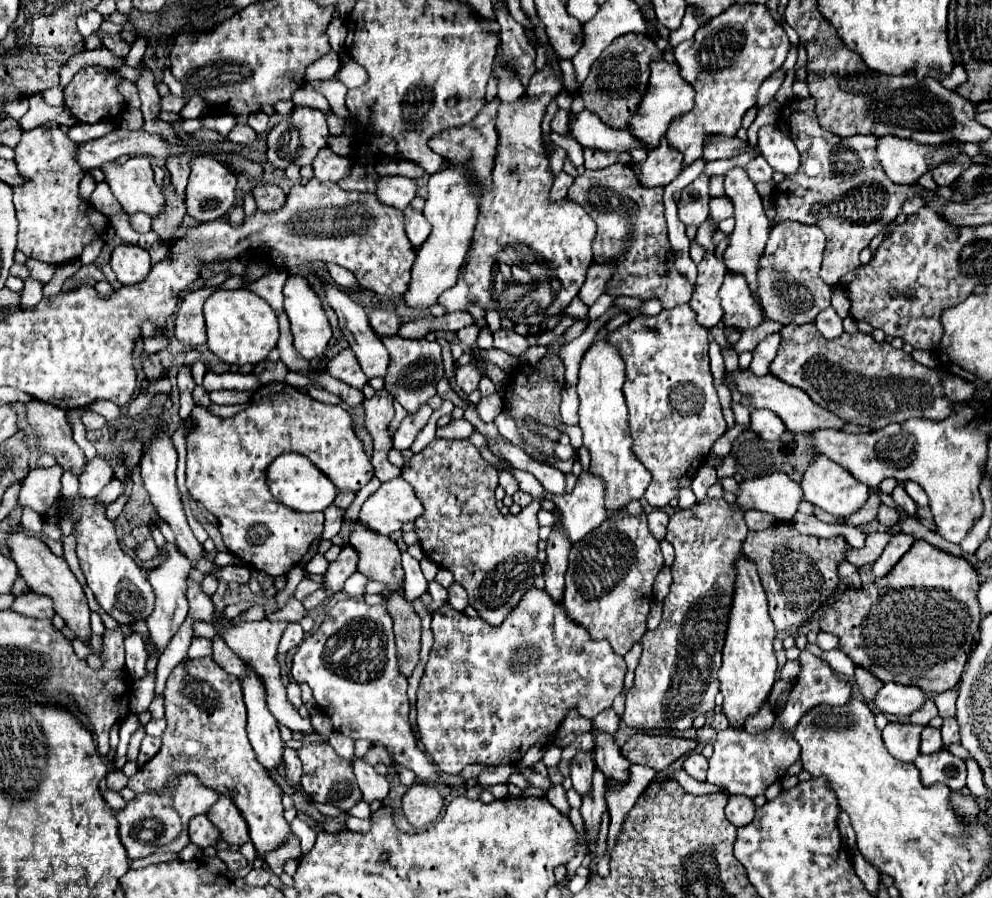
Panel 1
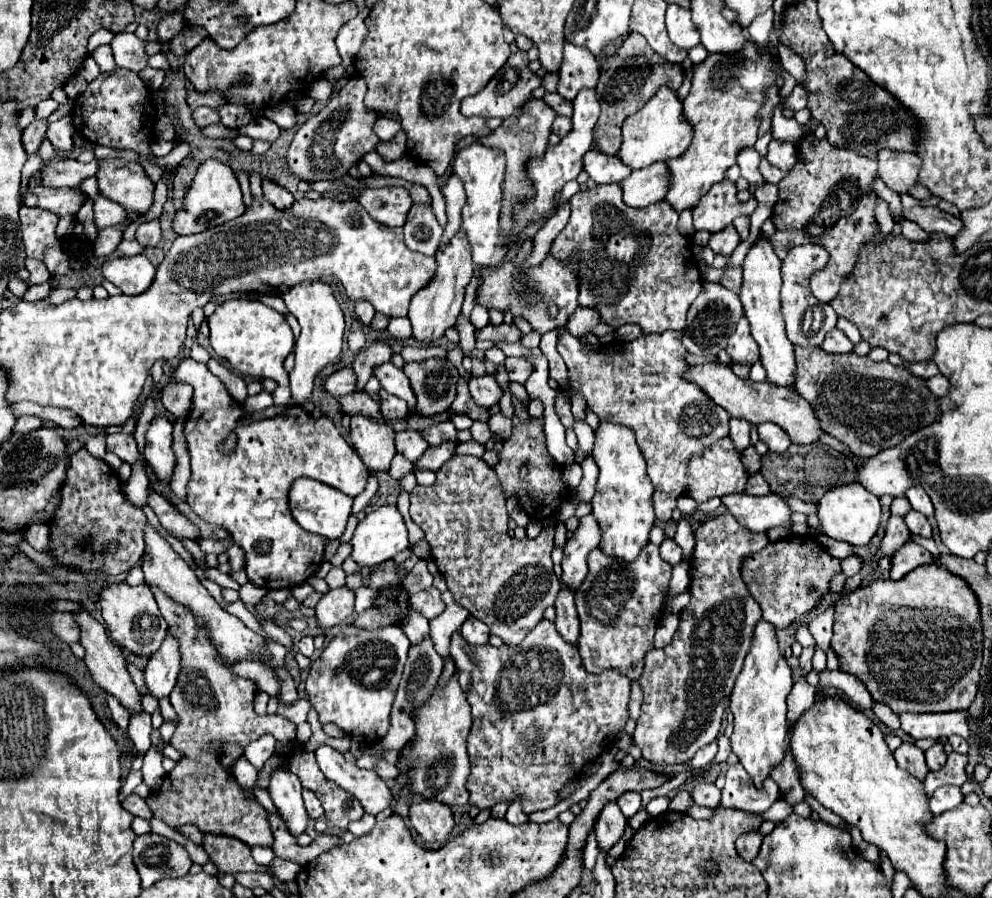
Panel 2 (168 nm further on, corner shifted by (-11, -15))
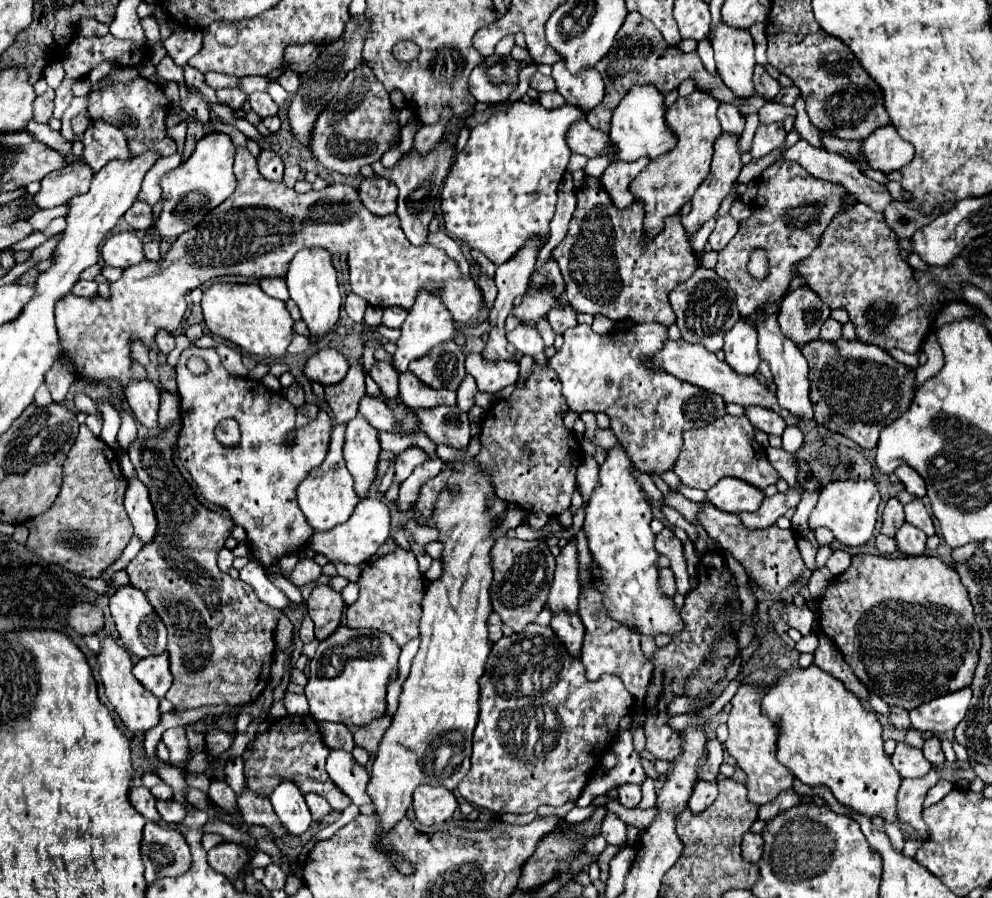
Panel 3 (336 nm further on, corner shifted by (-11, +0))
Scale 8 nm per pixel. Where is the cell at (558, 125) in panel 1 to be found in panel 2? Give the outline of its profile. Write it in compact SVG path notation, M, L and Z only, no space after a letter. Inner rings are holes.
M556 117L554 119L554 123L552 123L552 133L556 133L558 137L564 137L568 131L572 129L572 121L570 121L570 117Z

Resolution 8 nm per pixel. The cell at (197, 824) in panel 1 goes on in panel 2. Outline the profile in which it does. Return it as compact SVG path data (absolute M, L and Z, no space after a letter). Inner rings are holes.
M182 825L182 827L176 827L176 831L180 831L184 837L188 837L188 839L192 839L196 845L202 845L202 841L204 841L204 835L196 829L196 827L192 827L192 825Z

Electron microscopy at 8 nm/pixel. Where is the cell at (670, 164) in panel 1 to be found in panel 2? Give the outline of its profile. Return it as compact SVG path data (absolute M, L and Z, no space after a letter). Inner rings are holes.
M654 163L650 167L632 171L622 185L622 201L628 207L646 207L658 203L666 195L666 185L670 181L670 173L666 163Z

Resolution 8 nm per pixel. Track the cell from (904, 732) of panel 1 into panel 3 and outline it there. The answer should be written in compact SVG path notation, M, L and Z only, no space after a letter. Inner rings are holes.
M906 742L896 744L896 752L892 754L892 764L898 768L902 778L922 778L932 768L930 762L926 762L924 752L920 748L908 746Z

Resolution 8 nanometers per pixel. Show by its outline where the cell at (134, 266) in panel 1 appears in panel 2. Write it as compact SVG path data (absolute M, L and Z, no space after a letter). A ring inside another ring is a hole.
M146 255L134 257L110 257L102 265L102 277L122 289L126 295L144 293L154 279L154 265Z

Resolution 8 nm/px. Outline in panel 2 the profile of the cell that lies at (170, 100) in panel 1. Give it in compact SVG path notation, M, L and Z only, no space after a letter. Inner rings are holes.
M198 107L192 117L196 119L196 125L200 125L200 127L206 127L206 125L212 125L212 123L220 121L218 111L210 109L210 107Z

